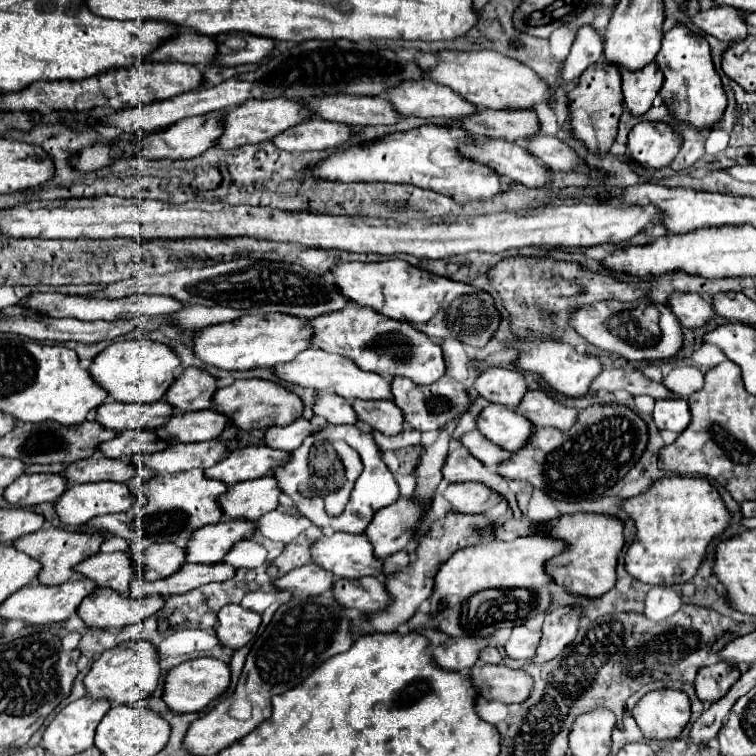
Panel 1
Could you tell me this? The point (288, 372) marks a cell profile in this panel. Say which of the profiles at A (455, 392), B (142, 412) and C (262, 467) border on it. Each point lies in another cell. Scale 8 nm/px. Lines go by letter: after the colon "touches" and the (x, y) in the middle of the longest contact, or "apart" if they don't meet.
A: touches (391, 390)
B: apart
C: apart

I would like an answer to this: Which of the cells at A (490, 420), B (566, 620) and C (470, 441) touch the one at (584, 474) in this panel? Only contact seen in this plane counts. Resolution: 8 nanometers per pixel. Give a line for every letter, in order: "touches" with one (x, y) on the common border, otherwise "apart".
A: touches (527, 443)
B: apart
C: touches (503, 462)

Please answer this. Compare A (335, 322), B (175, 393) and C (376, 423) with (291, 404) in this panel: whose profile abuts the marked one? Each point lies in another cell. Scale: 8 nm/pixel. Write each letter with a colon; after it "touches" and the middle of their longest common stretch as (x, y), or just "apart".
A: apart
B: touches (213, 397)
C: apart

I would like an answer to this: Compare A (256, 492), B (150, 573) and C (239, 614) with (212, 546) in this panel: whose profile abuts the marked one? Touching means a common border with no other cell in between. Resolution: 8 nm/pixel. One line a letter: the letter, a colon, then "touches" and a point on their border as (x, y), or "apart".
A: touches (241, 518)
B: touches (185, 553)
C: apart

